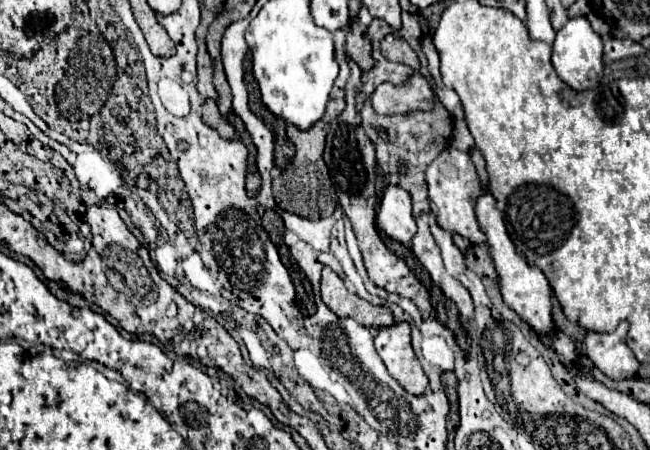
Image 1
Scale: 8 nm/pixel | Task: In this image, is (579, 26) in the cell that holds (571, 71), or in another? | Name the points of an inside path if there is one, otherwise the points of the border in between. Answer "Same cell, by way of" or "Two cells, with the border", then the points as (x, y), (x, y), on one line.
Same cell, by way of (575, 49)

